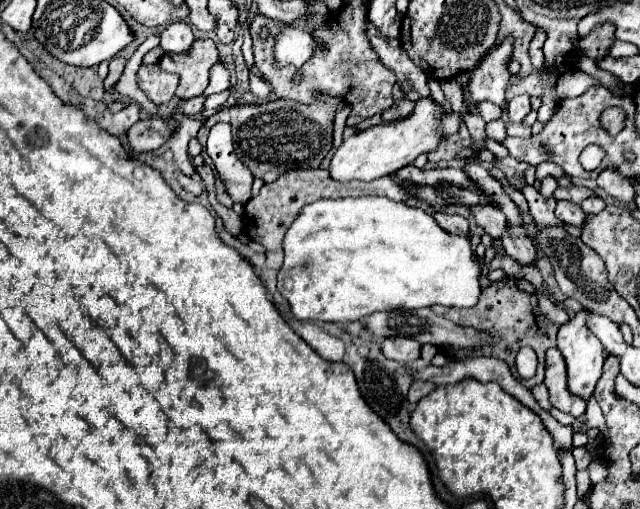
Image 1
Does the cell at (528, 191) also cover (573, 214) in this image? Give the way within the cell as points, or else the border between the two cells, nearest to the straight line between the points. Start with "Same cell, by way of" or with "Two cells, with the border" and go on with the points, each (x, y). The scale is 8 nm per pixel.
Two cells, with the border (557, 201), (555, 207), (555, 215), (560, 220), (562, 220), (562, 222), (565, 223)

